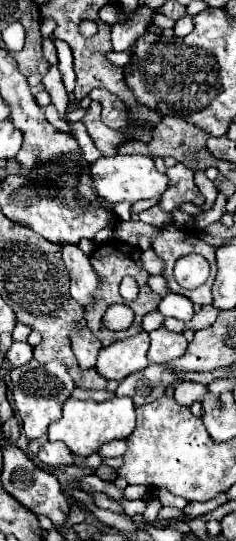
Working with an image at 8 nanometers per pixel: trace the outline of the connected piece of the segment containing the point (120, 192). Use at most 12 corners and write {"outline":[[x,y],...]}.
{"outline":[[99,157],[99,197],[115,205],[163,195],[169,177],[151,157]]}

